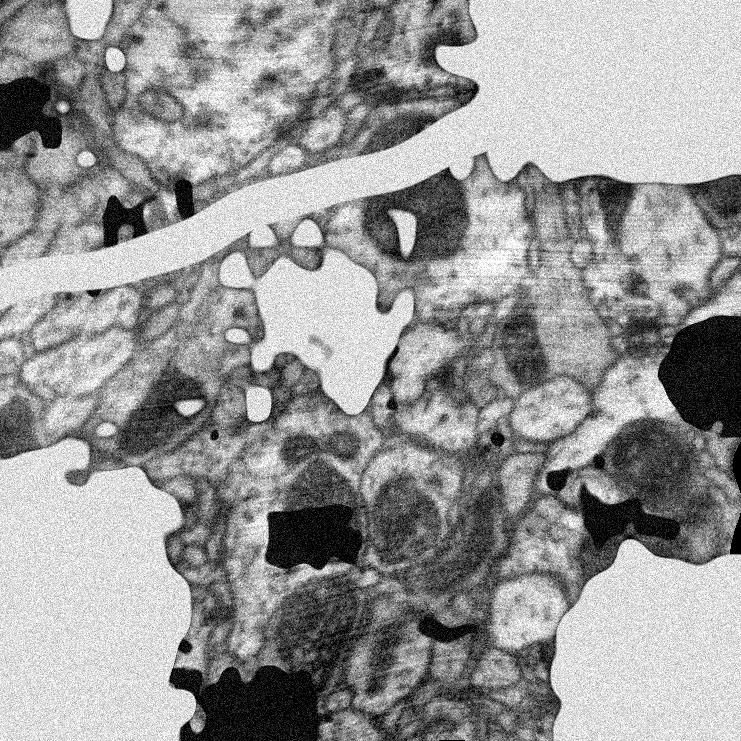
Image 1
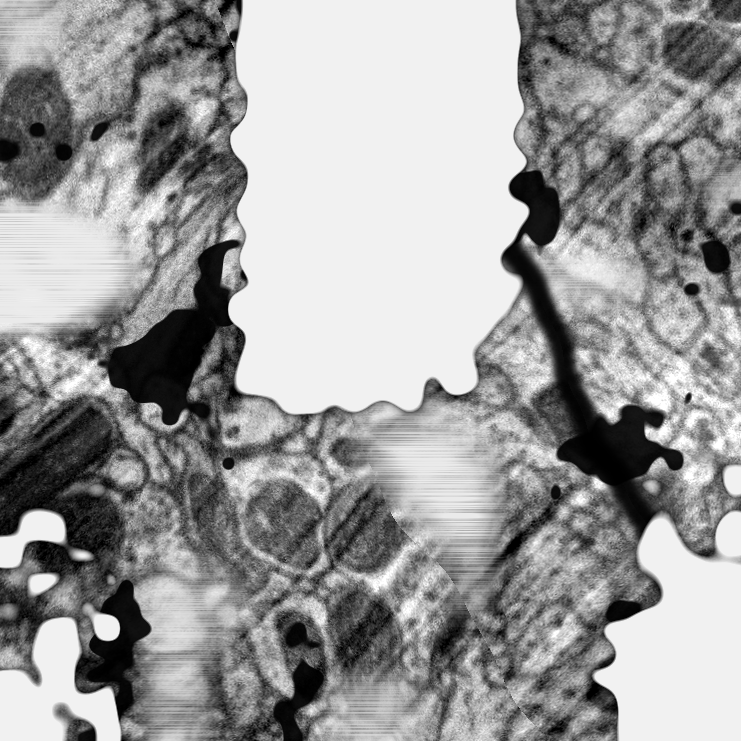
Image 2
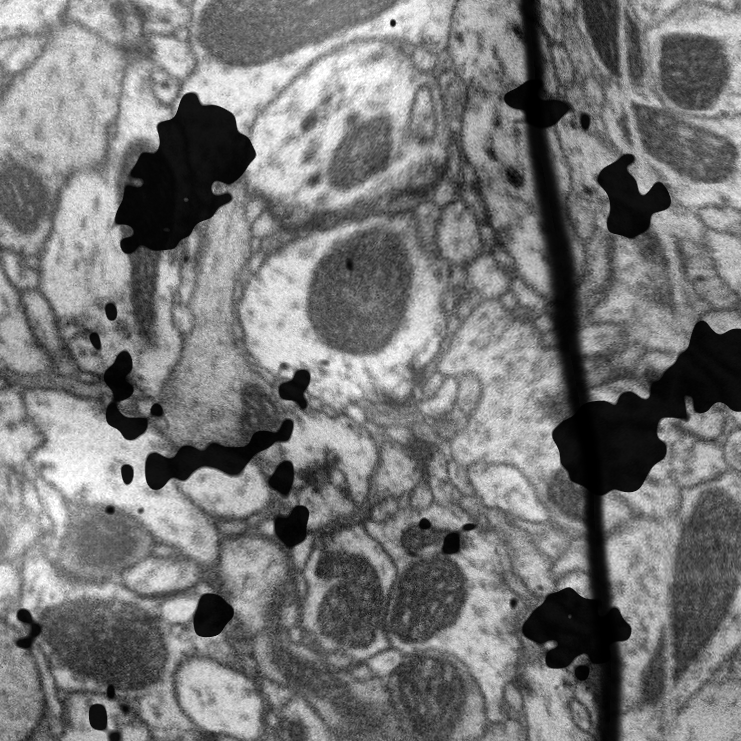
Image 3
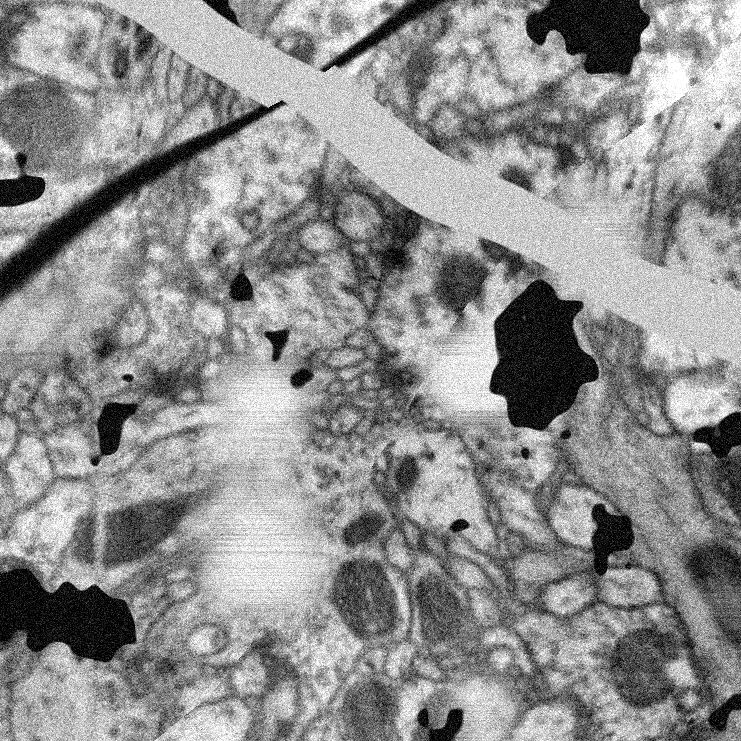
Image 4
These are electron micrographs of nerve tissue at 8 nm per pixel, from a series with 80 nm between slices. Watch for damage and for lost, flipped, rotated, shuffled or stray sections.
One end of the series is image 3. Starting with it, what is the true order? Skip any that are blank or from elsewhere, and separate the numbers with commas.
3, 1, 2, 4

